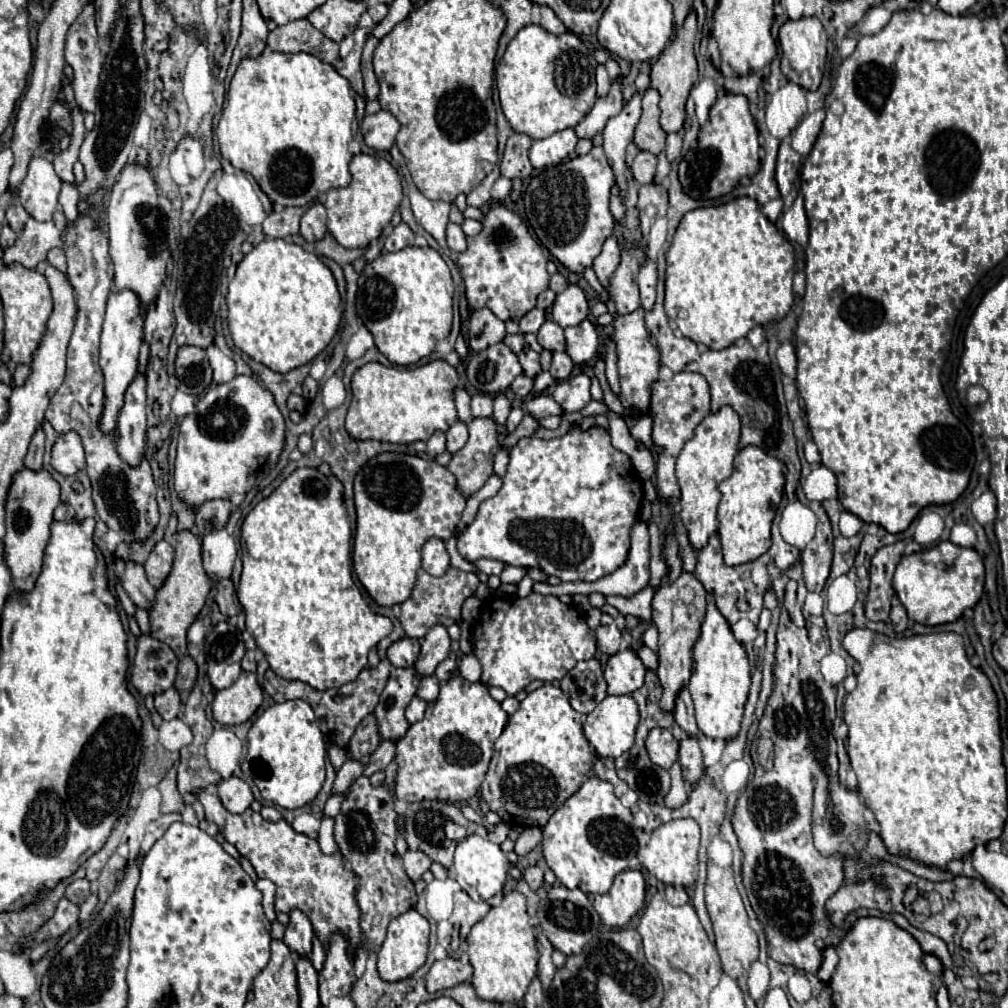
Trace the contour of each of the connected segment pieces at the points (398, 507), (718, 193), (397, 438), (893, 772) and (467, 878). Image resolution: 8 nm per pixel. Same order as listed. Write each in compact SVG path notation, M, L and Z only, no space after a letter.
M381 453L373 457L355 477L355 507L357 507L357 529L353 545L353 569L371 595L381 607L393 607L409 599L417 573L421 569L421 547L427 539L449 539L453 529L461 521L465 509L465 497L457 489L457 479L451 471L437 465L431 459L405 453Z
M725 93L711 107L709 121L699 131L699 145L693 155L679 163L679 183L691 199L713 201L727 195L741 177L753 177L759 171L759 133L743 95Z
M429 361L419 367L385 367L367 363L351 379L353 399L347 411L345 429L359 441L415 443L427 441L435 431L447 431L457 423L453 389L459 385L455 367L447 361Z
M851 629L843 639L843 647L859 663L857 687L851 693L847 693L845 705L843 705L843 721L849 727L847 753L859 781L857 789L881 827L879 837L887 847L887 851L893 855L921 861L925 865L937 865L939 869L945 869L945 865L951 859L963 859L977 845L985 845L991 839L999 839L1007 819L1007 783L1005 783L1005 767L1001 761L1001 737L999 737L1001 729L999 729L999 713L997 713L997 695L987 675L981 669L971 665L963 647L963 637L957 633L927 633L927 635L891 639L871 629Z
M469 835L467 839L461 839L461 841L457 843L455 861L453 861L453 865L447 869L447 879L457 881L459 886L463 887L463 891L467 891L467 895L469 895L473 901L487 901L487 899L491 899L493 895L497 895L497 893L503 891L503 885L505 885L509 867L511 867L511 863L509 863L509 859L503 855L503 851L501 851L499 845L495 845L495 843L491 843L489 839L483 839L483 837L479 837L479 835Z

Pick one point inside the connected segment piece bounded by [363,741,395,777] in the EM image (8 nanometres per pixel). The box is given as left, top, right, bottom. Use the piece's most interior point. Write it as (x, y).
(382, 757)

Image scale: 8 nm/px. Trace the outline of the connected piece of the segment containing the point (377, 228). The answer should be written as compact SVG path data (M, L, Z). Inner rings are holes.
M355 155L349 165L351 183L341 189L333 189L327 193L325 209L327 209L327 229L335 237L335 241L347 249L367 247L373 239L377 239L383 227L391 221L393 213L399 209L403 199L401 179L391 163L383 157L375 155Z

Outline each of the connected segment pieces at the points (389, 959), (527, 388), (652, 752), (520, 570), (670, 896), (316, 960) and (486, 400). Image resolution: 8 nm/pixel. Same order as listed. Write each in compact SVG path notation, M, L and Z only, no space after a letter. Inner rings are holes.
M415 909L395 917L389 923L387 929L387 939L383 941L383 947L379 951L379 959L377 959L377 967L379 967L379 975L385 981L401 981L407 979L409 975L413 975L427 959L427 947L429 947L429 921L419 915Z
M519 375L519 377L511 383L511 391L513 391L517 397L521 397L521 399L529 397L531 389L533 389L533 379L525 379L525 375Z
M655 727L649 731L649 737L645 741L645 747L649 751L649 757L655 765L669 769L675 761L677 761L677 753L679 753L679 743L677 739L671 735L669 729L661 729Z
M507 565L507 567L503 569L503 573L501 573L501 583L513 583L513 585L517 585L517 583L523 579L525 573L527 573L525 567L513 567L513 565Z
M665 887L665 895L667 895L667 901L671 903L671 905L685 905L685 903L689 903L689 897L687 897L687 893L683 891L683 889L677 889L677 887Z
M315 939L313 941L313 951L311 951L311 963L313 967L317 969L317 973L323 969L323 963L325 963L325 949L321 947L321 943Z
M475 393L471 399L473 417L493 417L493 397L487 393Z

